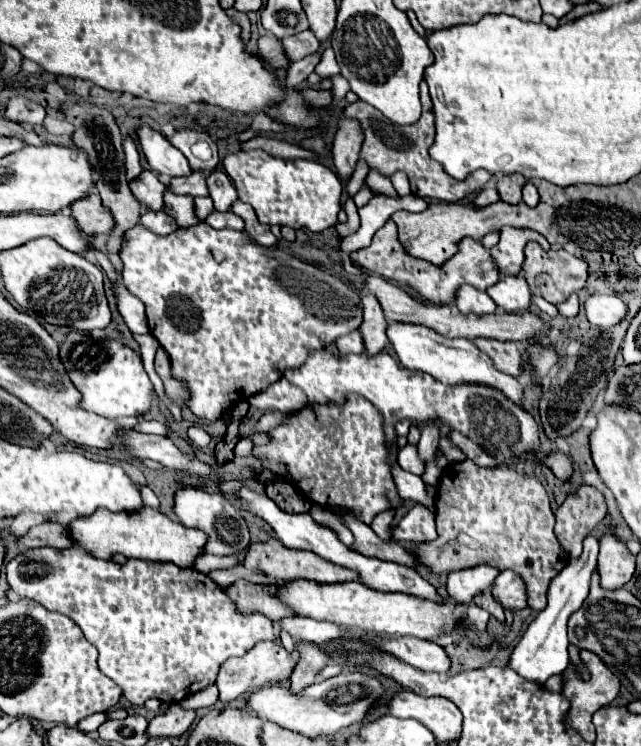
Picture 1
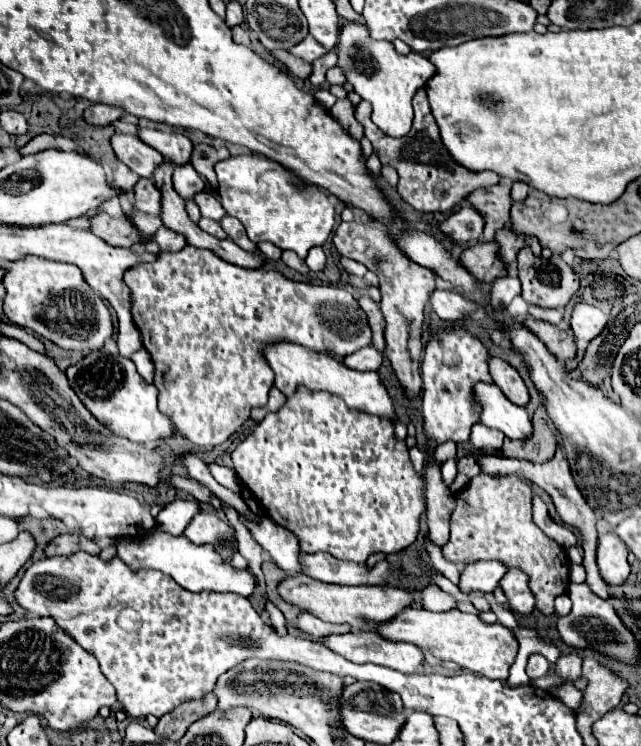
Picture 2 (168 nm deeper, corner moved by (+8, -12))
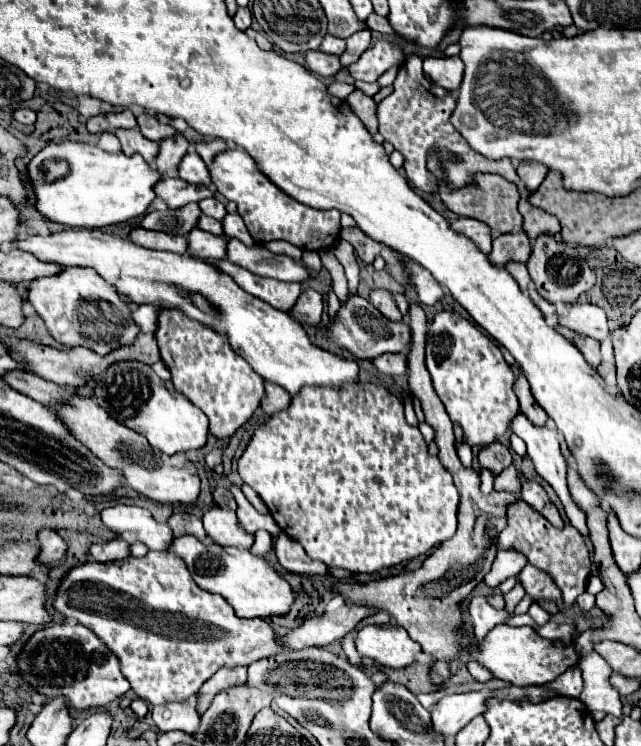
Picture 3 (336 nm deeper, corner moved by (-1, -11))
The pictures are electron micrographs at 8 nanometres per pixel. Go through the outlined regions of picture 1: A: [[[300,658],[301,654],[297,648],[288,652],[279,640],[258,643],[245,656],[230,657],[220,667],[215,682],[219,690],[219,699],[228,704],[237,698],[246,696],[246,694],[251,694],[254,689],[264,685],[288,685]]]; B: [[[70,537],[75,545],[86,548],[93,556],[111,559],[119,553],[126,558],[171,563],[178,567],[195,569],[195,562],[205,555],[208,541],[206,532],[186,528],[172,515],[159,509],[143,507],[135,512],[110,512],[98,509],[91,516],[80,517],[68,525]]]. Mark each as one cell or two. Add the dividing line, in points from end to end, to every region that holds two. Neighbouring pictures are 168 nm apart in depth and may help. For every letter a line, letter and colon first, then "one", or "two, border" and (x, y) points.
A: one
B: one

